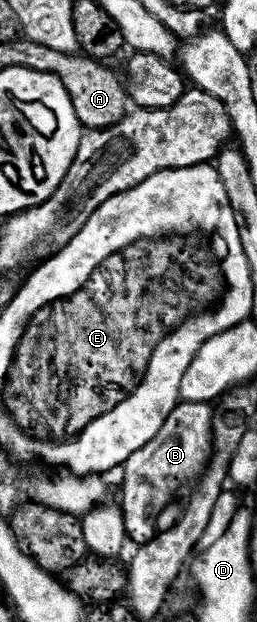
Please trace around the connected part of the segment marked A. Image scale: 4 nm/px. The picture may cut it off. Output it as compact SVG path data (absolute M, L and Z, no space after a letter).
M28 41L30 69L53 74L66 88L72 101L72 107L81 127L89 130L106 130L115 126L127 117L130 111L130 99L125 83L111 70L111 65L103 61L89 58L83 52L58 52L54 48L46 48L46 44Z

